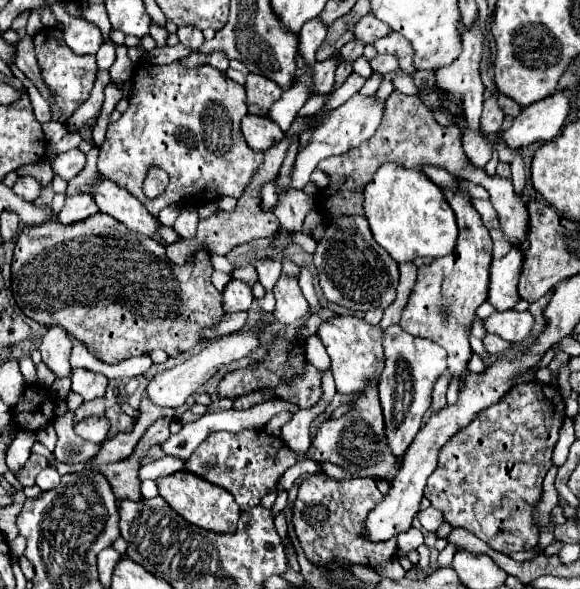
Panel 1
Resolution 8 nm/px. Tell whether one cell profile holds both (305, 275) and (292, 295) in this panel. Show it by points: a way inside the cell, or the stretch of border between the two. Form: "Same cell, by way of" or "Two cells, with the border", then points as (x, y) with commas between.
Two cells, with the border (299, 275), (299, 285), (302, 289), (302, 292), (304, 293), (304, 296), (306, 297), (306, 300), (308, 301), (309, 307)

